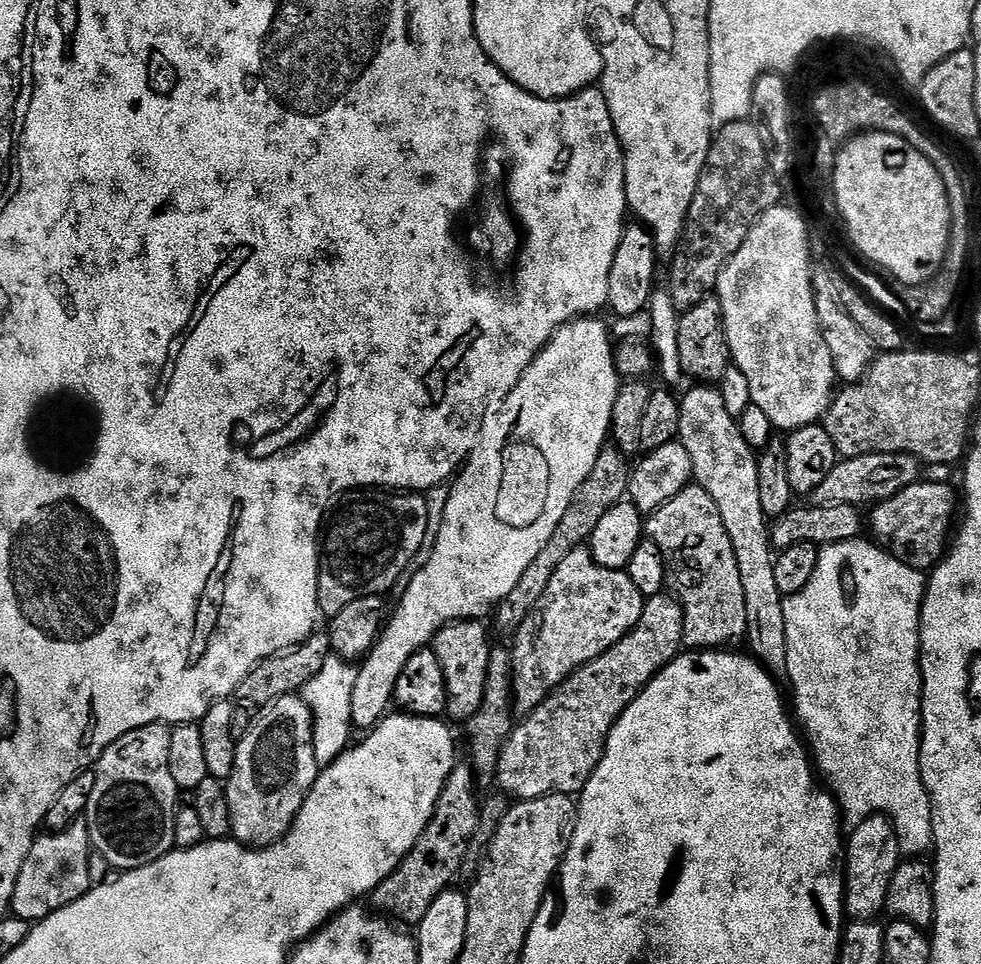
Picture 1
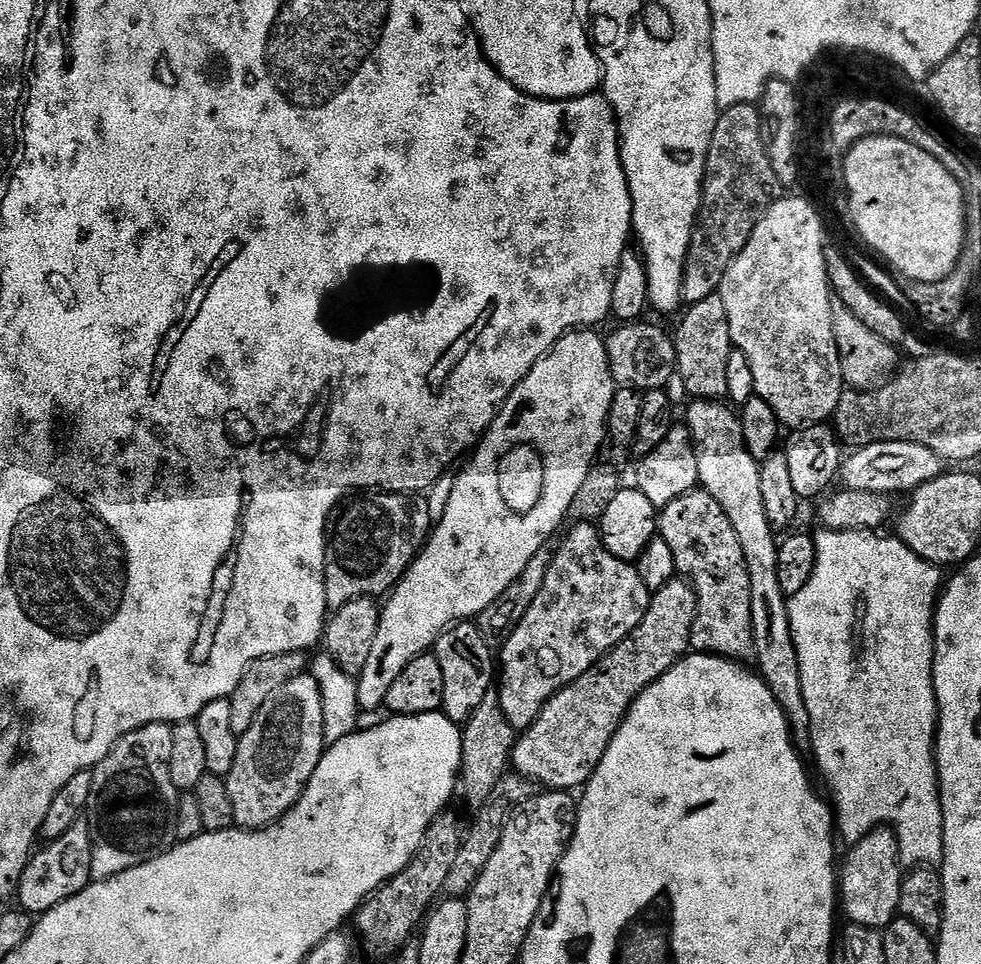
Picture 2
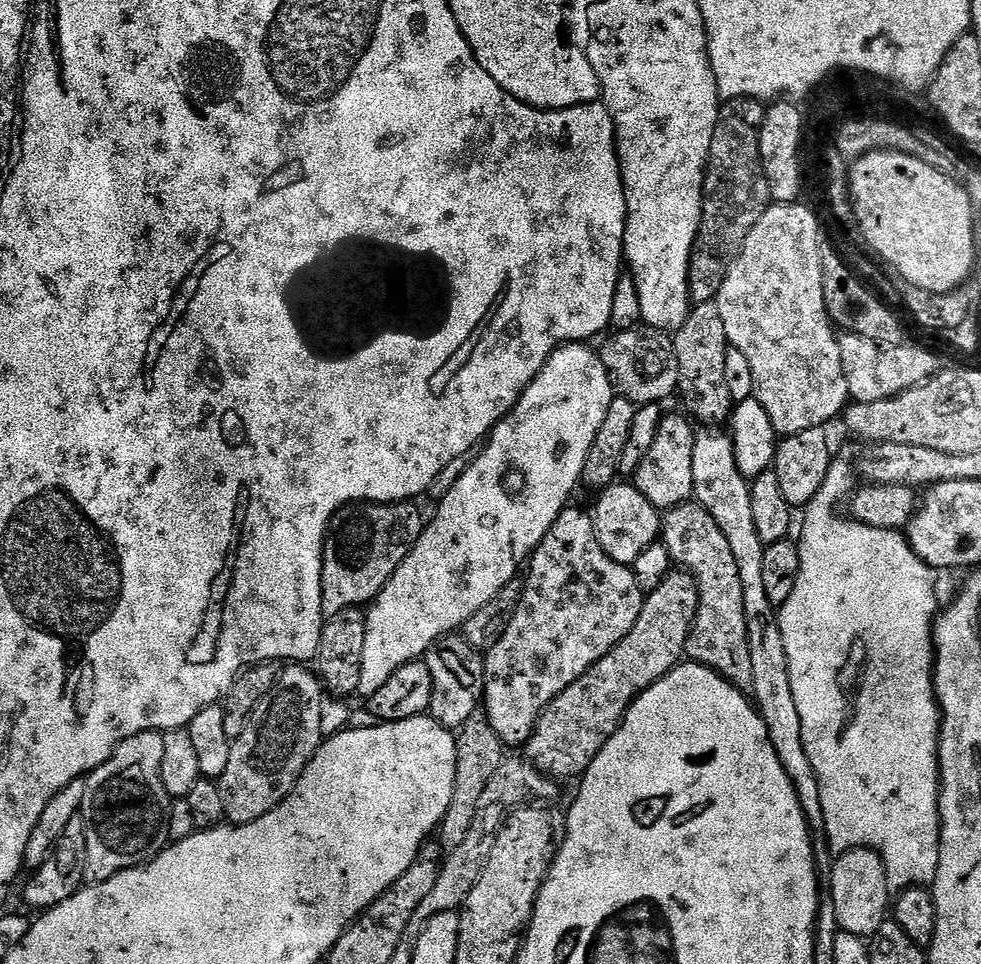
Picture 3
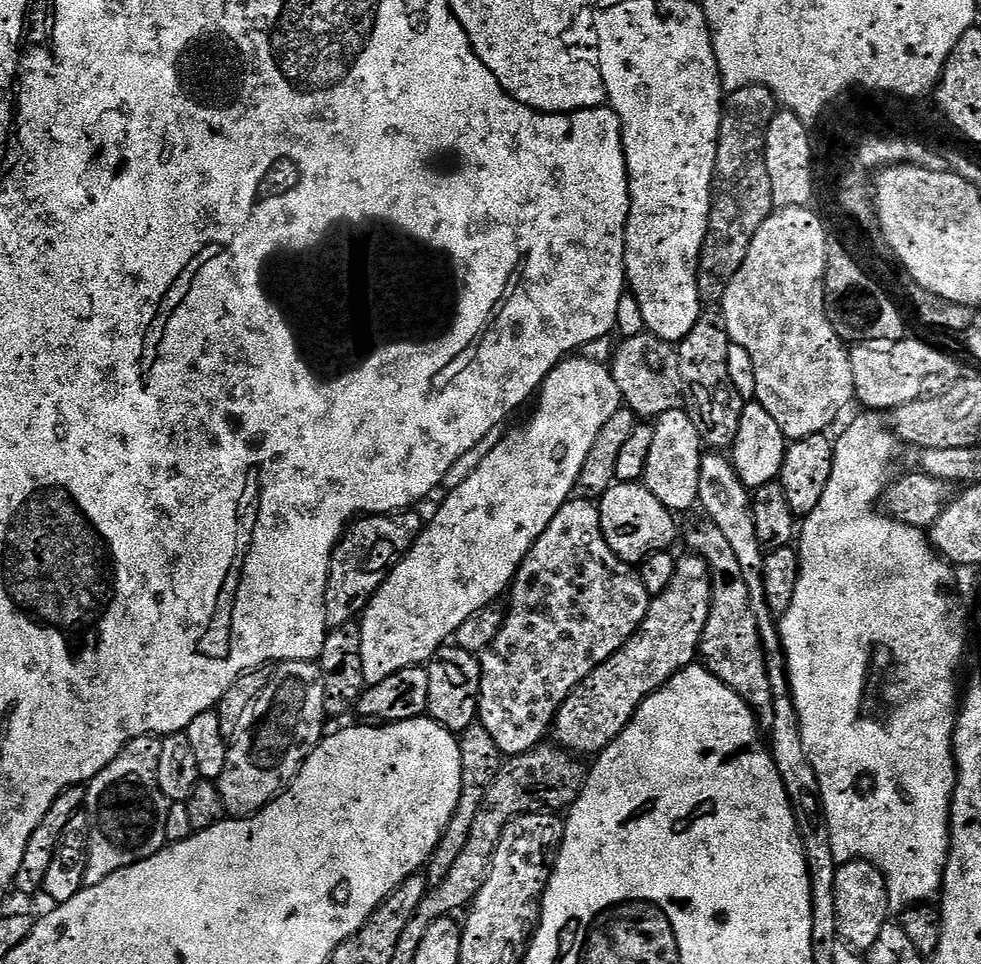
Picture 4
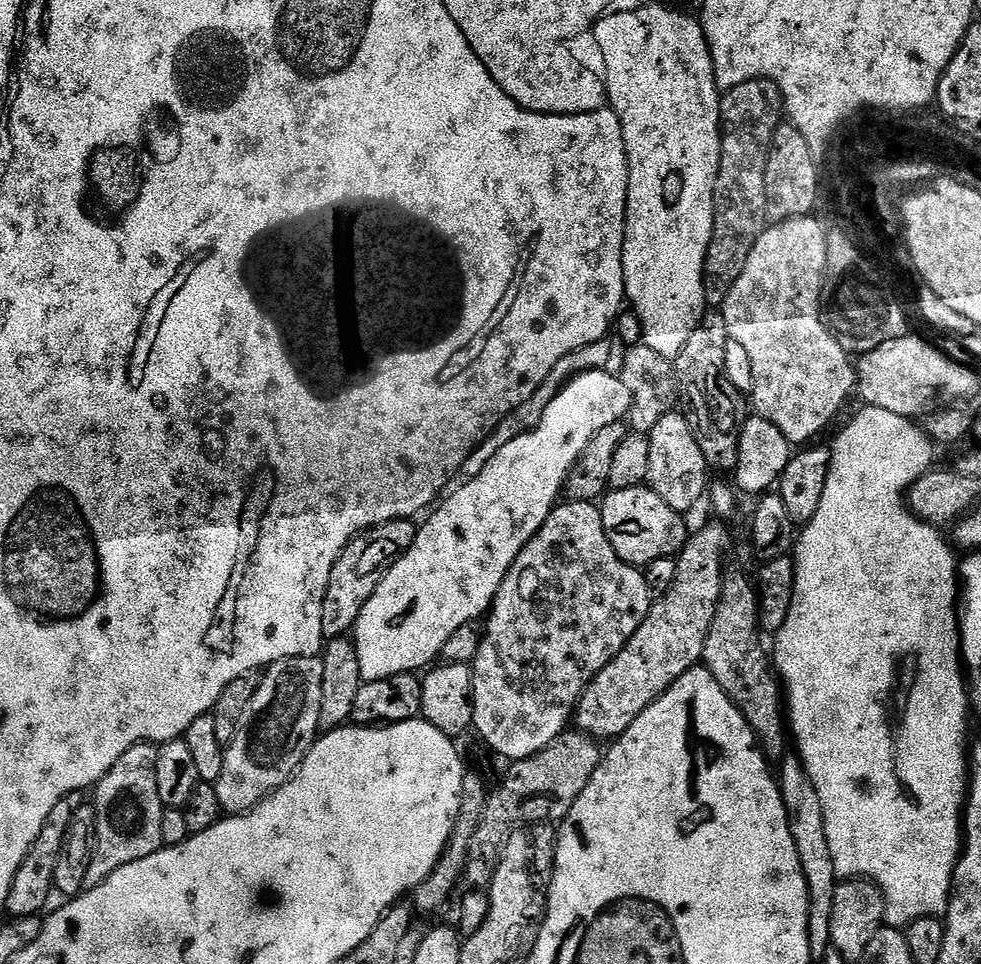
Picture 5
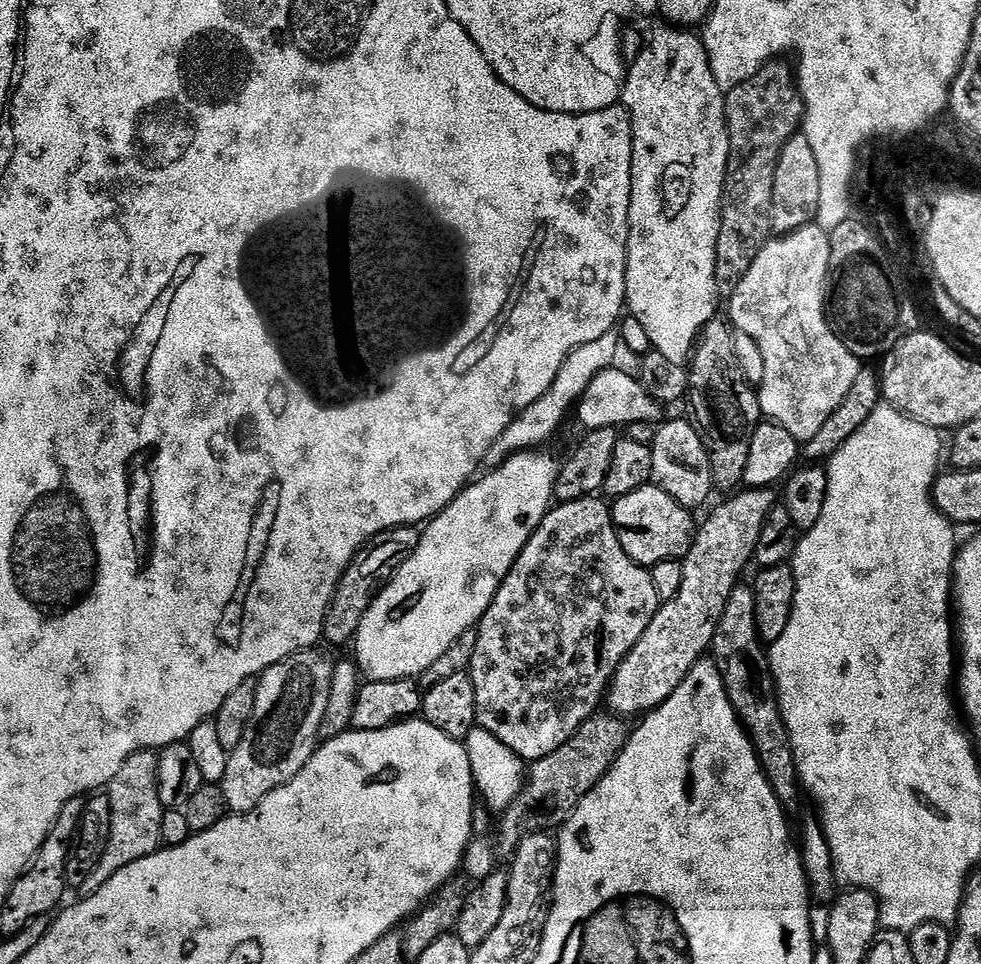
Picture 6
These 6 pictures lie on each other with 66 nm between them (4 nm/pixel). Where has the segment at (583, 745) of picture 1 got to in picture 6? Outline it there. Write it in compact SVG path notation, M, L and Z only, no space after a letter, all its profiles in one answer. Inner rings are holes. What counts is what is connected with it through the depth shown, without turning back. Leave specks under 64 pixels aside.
M771 487L749 488L737 491L724 498L724 501L705 518L697 527L692 537L692 549L683 557L682 587L674 598L663 601L659 610L654 614L646 634L634 646L634 650L620 663L620 669L608 686L606 708L609 713L621 718L639 717L654 711L659 704L664 704L682 686L682 682L690 674L690 670L699 660L705 659L711 649L712 640L716 637L718 622L722 622L722 610L726 610L726 602L730 602L730 594L741 583L740 575L744 567L753 563L756 547L762 538L763 527L766 526L768 516L777 507L778 496Z

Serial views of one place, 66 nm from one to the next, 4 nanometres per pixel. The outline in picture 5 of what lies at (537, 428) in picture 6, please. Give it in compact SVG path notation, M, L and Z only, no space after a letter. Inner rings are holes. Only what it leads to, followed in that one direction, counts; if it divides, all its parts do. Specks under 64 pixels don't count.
M605 338L598 342L590 342L590 346L582 346L570 354L566 354L566 358L562 358L562 362L558 362L558 366L554 366L554 370L550 370L546 382L542 382L542 386L538 386L538 390L534 390L534 394L530 394L530 398L526 398L526 402L522 402L522 406L518 406L510 414L506 414L506 418L502 418L502 422L498 422L498 426L494 426L492 433L476 447L476 451L460 467L460 471L454 477L455 483L461 485L478 478L478 474L482 474L482 470L486 470L486 466L490 466L490 460L502 450L502 446L514 442L514 438L518 438L523 432L530 432L537 428L542 422L550 402L554 402L554 398L575 376L583 372L607 369L611 365L608 363L611 362L612 355L616 352L615 346L610 341L611 339Z

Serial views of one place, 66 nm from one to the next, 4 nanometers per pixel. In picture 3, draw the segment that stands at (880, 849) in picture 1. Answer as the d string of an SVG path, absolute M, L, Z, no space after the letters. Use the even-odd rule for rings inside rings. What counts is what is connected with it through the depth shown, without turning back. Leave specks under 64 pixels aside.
M851 848L848 852L835 857L830 873L832 891L839 931L858 934L865 938L876 935L890 916L890 885L886 866L879 852L869 848Z

